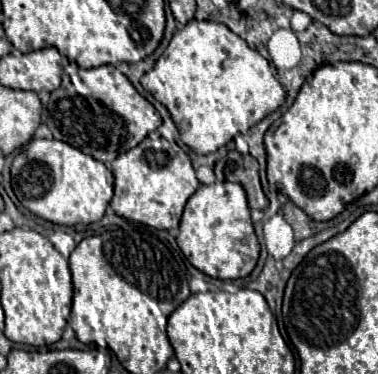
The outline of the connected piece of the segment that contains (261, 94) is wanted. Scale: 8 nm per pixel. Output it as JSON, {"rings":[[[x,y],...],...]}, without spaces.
{"rings":[[[191,20],[177,30],[153,70],[141,76],[141,84],[169,110],[181,132],[181,142],[195,154],[219,150],[237,132],[245,134],[285,102],[285,90],[273,76],[269,62],[215,20]]]}

